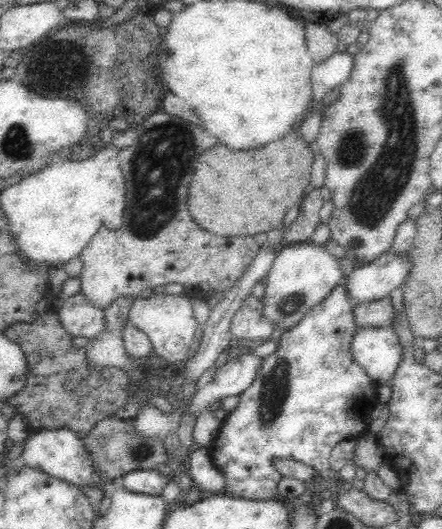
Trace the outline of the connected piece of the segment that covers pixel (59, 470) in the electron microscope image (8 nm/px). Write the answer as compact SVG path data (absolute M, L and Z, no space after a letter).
M40 428L40 430L29 434L23 442L20 462L64 480L73 486L98 485L101 489L101 486L108 480L101 477L99 471L95 471L95 467L91 465L89 453L85 451L83 441L77 436L77 433L65 428L51 428L51 430Z

